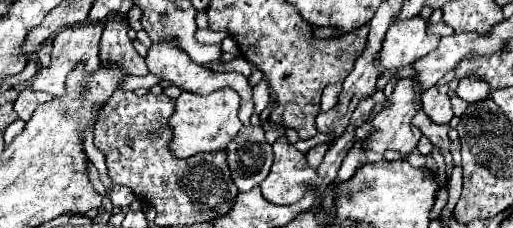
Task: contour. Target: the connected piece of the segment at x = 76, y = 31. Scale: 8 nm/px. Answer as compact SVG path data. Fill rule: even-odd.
M89 24L89 26L73 26L61 30L55 40L53 40L53 50L51 50L51 64L47 68L41 68L35 74L35 80L31 82L33 90L43 90L53 96L63 96L65 94L65 78L67 74L75 68L75 62L83 62L87 70L99 70L99 42L103 34L103 24Z

